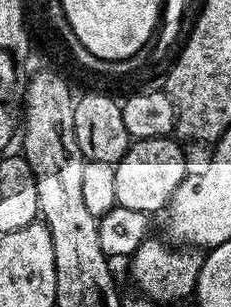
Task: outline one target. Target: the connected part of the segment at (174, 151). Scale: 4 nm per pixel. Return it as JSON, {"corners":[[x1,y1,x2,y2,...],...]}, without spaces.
{"corners":[[176,138,138,139,130,142,127,153,115,164,115,197,117,206,146,213,164,212,175,189,187,174,182,144]]}

